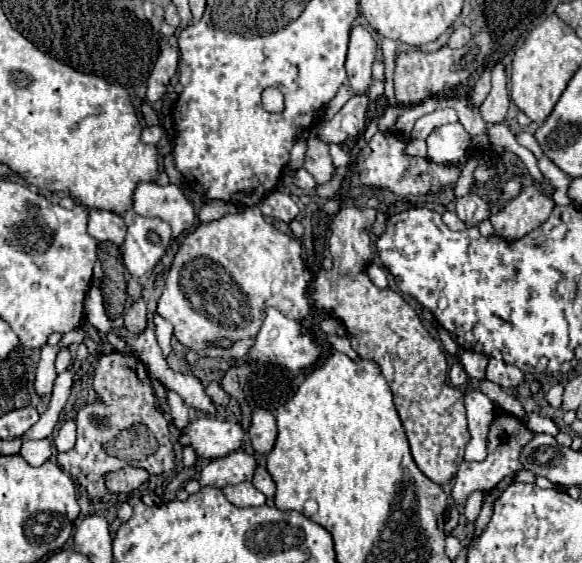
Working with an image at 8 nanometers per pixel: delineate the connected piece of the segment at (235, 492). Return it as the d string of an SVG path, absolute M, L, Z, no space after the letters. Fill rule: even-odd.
M242 482L236 486L226 486L224 496L234 504L234 506L262 506L264 504L264 494L254 488L252 482Z

